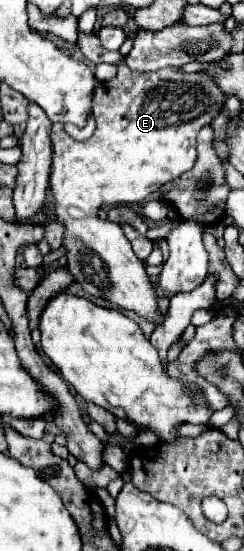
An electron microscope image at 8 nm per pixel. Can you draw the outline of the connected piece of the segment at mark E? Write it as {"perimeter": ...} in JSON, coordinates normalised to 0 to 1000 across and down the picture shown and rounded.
{"perimeter":[[[512,69],[512,76],[504,76],[496,87],[488,87],[504,109],[471,116],[471,120],[480,120],[480,138],[455,142],[455,145],[439,145],[439,149],[406,149],[398,160],[389,160],[389,174],[381,174],[381,189],[389,189],[389,192],[381,192],[381,207],[389,207],[398,232],[389,232],[389,243],[381,243],[381,247],[373,247],[365,254],[316,258],[316,254],[299,254],[291,247],[275,247],[275,243],[258,240],[258,225],[217,225],[217,240],[209,240],[209,254],[217,254],[209,352],[217,352],[217,385],[225,385],[225,399],[250,403],[250,407],[266,407],[266,414],[275,414],[275,417],[266,417],[266,436],[258,436],[258,443],[266,443],[266,450],[275,450],[283,490],[291,490],[291,497],[307,501],[307,508],[332,515],[332,523],[340,523],[357,534],[373,534],[373,537],[389,537],[389,541],[430,541],[430,544],[447,544],[455,552],[471,552],[471,555],[488,555],[488,559],[504,559],[504,563],[545,563],[545,566],[570,570],[586,581],[611,581],[611,584],[627,584],[627,588],[635,588],[635,584],[660,588],[660,584],[676,581],[676,570],[668,570],[668,566],[652,563],[652,555],[643,555],[643,541],[652,541],[652,537],[643,537],[643,526],[635,526],[627,512],[611,508],[611,501],[602,501],[602,494],[594,494],[594,479],[545,461],[545,450],[537,450],[529,436],[512,432],[504,414],[496,414],[496,410],[471,410],[471,407],[447,403],[447,399],[406,399],[398,381],[414,377],[414,370],[594,367],[602,356],[627,352],[627,348],[643,348],[660,338],[676,338],[676,330],[709,330],[709,327],[725,327],[750,312],[766,312],[766,309],[799,298],[799,290],[807,290],[807,272],[799,272],[807,236],[824,236],[824,229],[865,225],[865,218],[914,200],[930,174],[906,171],[906,163],[898,163],[898,156],[881,152],[881,142],[873,142],[865,134],[832,134],[832,131],[766,134],[766,131],[750,131],[742,123],[676,123],[676,127],[660,127],[660,131],[561,131],[561,127],[529,127],[529,120],[512,116],[512,102],[529,98],[537,83],[545,83],[545,73],[537,73],[537,69]]]}

